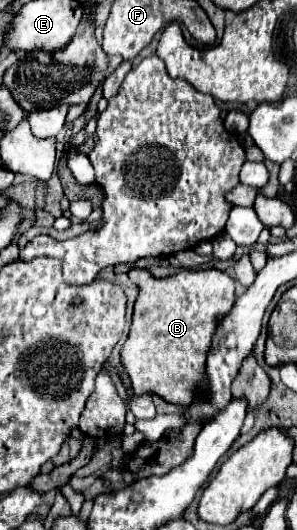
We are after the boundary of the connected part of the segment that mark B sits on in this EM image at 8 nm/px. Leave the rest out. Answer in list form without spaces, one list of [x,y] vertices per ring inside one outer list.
[[[134,267],[128,271],[128,275],[130,275],[130,281],[138,285],[140,293],[134,305],[130,335],[124,343],[120,357],[132,381],[134,395],[144,395],[144,393],[160,395],[168,403],[188,407],[196,399],[198,385],[206,383],[206,373],[204,373],[202,363],[208,357],[208,349],[212,345],[212,337],[218,329],[220,317],[224,317],[224,313],[230,313],[236,301],[234,279],[218,269],[206,269],[206,271],[186,271],[184,269],[166,279],[158,279],[150,271]]]

